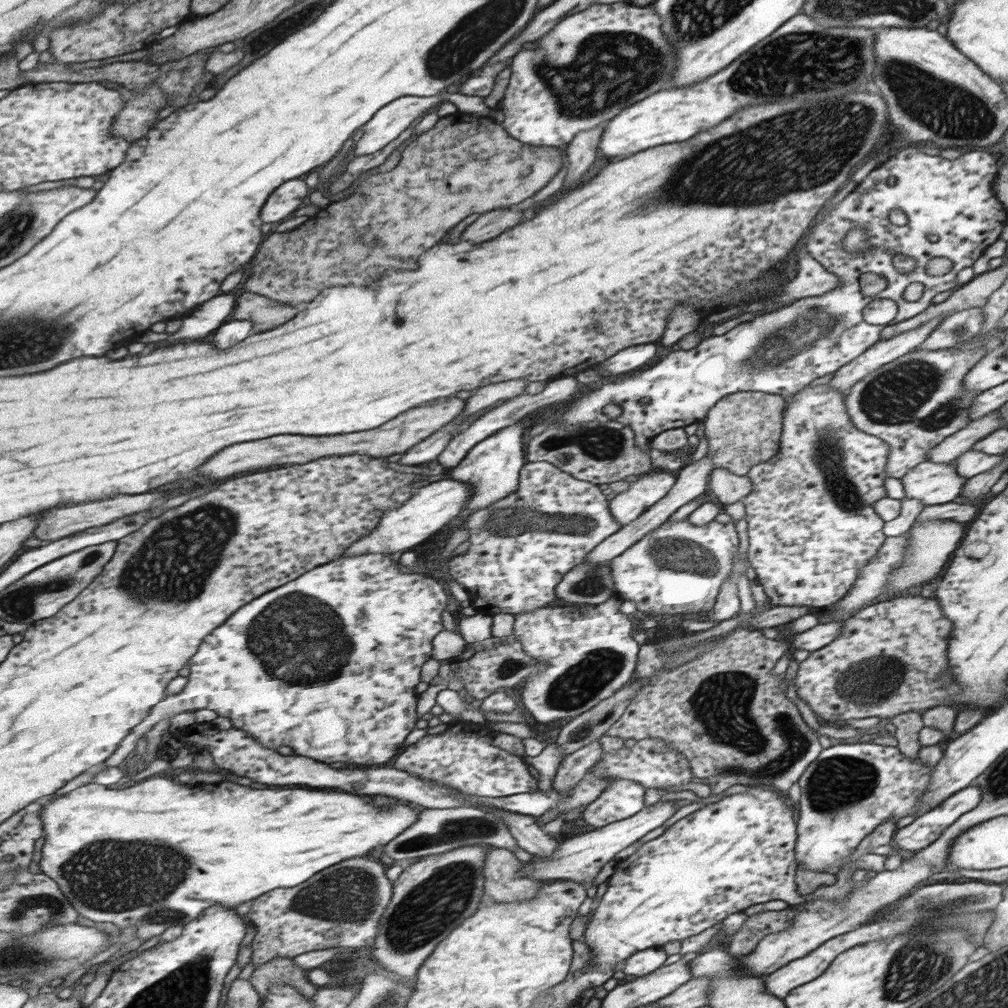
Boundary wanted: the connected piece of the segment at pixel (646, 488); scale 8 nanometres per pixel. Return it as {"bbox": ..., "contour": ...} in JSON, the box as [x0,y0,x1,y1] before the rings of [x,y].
{"bbox":[611,474,674,527],"contour":[[[648,474],[630,481],[630,488],[614,494],[611,500],[611,515],[622,527],[638,519],[653,504],[664,499],[674,486],[672,474]]]}

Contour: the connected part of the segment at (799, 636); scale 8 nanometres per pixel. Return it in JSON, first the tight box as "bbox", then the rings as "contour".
{"bbox":[790,621,843,653],"contour":[[[843,621],[818,623],[818,625],[791,636],[790,643],[798,650],[808,650],[813,653],[834,642],[840,636]]]}

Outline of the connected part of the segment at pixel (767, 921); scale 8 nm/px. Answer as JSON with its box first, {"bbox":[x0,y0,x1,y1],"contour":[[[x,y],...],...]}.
{"bbox":[728,907,795,957],"contour":[[[788,907],[780,912],[760,912],[744,921],[740,930],[730,935],[728,952],[740,957],[750,954],[766,935],[786,931],[795,920],[795,910]]]}

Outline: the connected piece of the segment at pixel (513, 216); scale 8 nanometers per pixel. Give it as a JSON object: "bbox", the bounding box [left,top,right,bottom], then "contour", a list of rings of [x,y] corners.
{"bbox":[460,208,524,242],"contour":[[[500,208],[496,212],[486,212],[482,214],[474,224],[468,226],[468,232],[464,232],[464,236],[460,236],[466,242],[476,240],[478,242],[486,242],[490,238],[496,238],[500,232],[512,228],[514,224],[522,222],[524,214],[520,210],[510,210],[510,208]]]}

